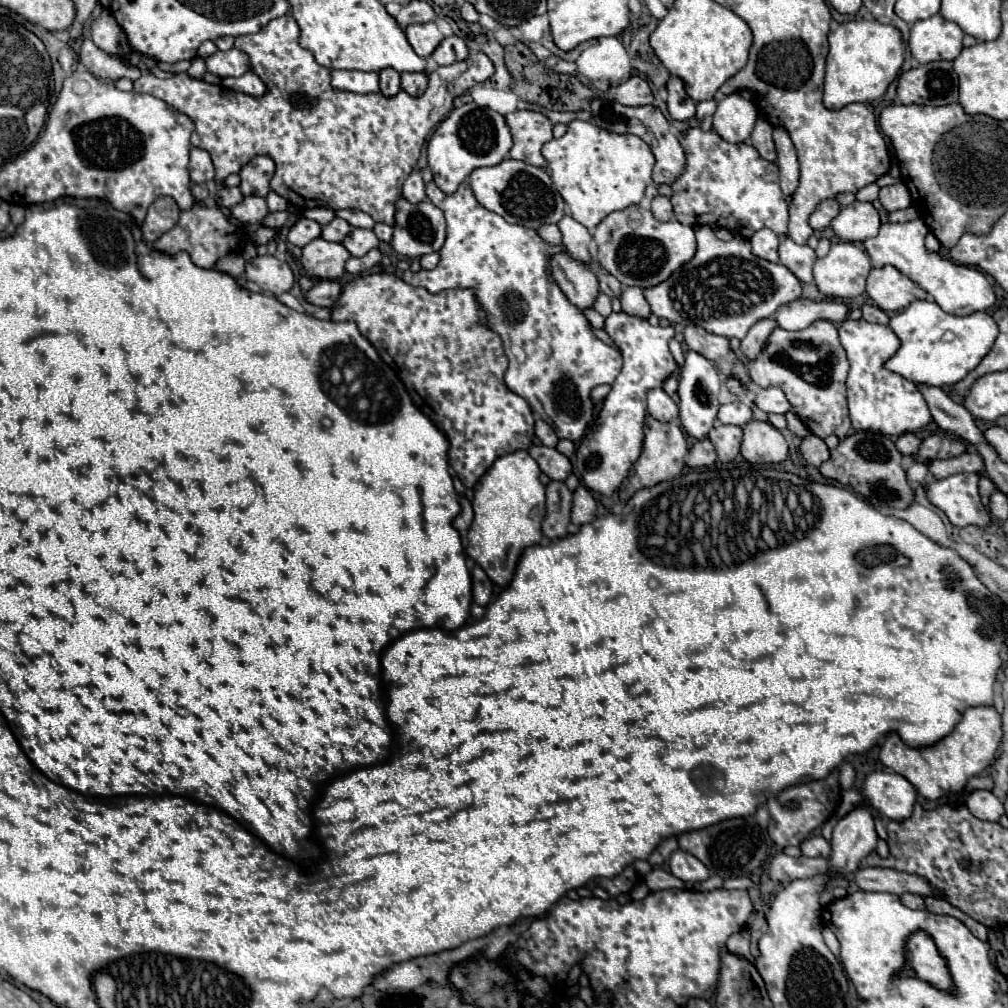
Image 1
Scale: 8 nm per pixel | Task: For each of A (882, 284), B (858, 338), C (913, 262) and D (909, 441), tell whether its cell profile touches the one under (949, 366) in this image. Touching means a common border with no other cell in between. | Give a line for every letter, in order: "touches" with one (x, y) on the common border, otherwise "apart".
A: touches (912, 302)
B: touches (894, 354)
C: touches (955, 314)
D: apart

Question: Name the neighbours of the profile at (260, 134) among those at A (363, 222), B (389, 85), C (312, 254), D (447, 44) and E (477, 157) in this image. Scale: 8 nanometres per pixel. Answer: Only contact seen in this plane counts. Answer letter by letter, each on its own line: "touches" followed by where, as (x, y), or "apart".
A: touches (359, 210)
B: touches (391, 96)
C: apart
D: touches (456, 61)
E: touches (436, 127)

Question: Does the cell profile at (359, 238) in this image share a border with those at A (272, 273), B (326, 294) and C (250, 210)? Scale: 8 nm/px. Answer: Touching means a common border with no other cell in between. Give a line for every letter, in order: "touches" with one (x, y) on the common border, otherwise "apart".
A: apart
B: apart
C: apart

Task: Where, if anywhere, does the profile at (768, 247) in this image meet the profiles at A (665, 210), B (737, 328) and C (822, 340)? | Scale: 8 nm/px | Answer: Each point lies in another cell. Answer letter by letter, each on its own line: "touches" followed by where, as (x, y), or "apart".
A: apart
B: touches (759, 256)
C: apart

